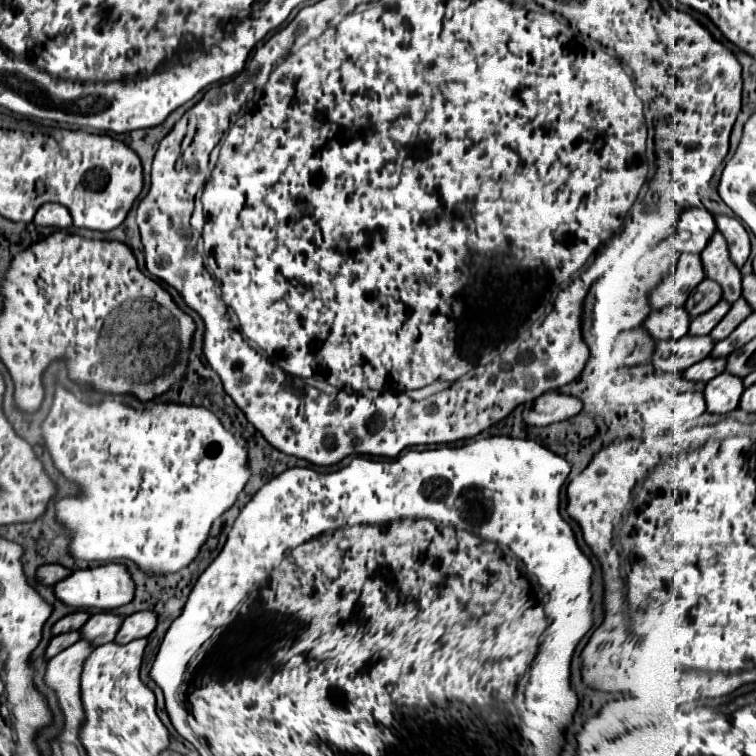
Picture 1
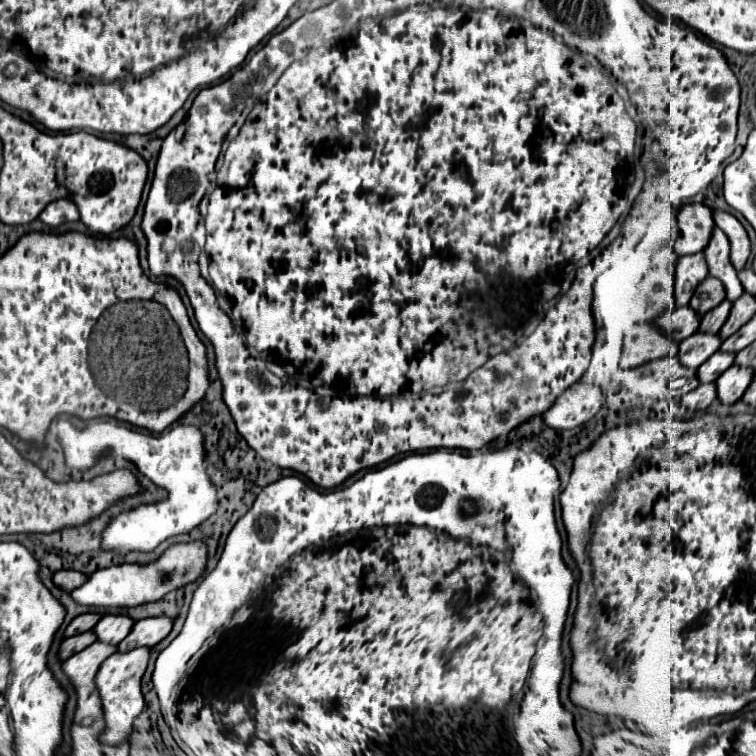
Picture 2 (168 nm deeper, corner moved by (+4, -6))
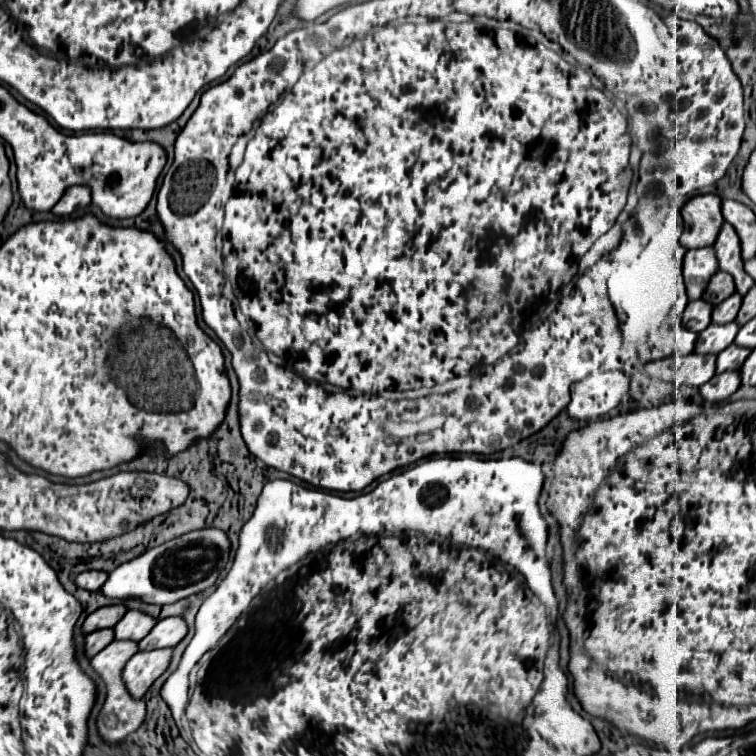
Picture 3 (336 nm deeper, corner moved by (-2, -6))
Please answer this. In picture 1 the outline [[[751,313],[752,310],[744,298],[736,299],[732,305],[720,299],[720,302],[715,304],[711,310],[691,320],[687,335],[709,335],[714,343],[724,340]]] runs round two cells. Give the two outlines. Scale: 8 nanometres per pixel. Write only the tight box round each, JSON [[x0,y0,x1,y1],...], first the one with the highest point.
[[710,297,752,343],[688,299,730,336]]

